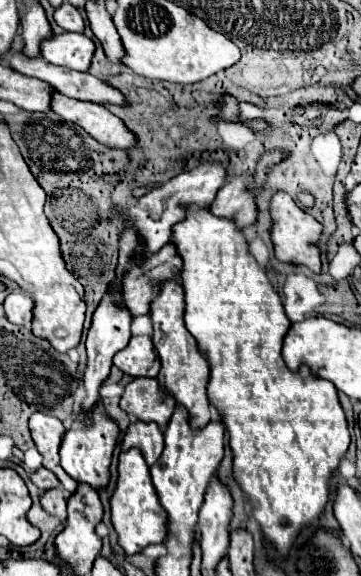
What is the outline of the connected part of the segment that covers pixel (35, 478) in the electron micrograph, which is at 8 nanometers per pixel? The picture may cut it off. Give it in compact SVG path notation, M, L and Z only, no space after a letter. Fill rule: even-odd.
M40 467L36 473L32 473L32 483L36 485L36 487L40 487L42 491L46 491L46 489L54 489L54 487L60 487L60 483L58 483L58 477L52 473L52 471L46 471L44 467Z

